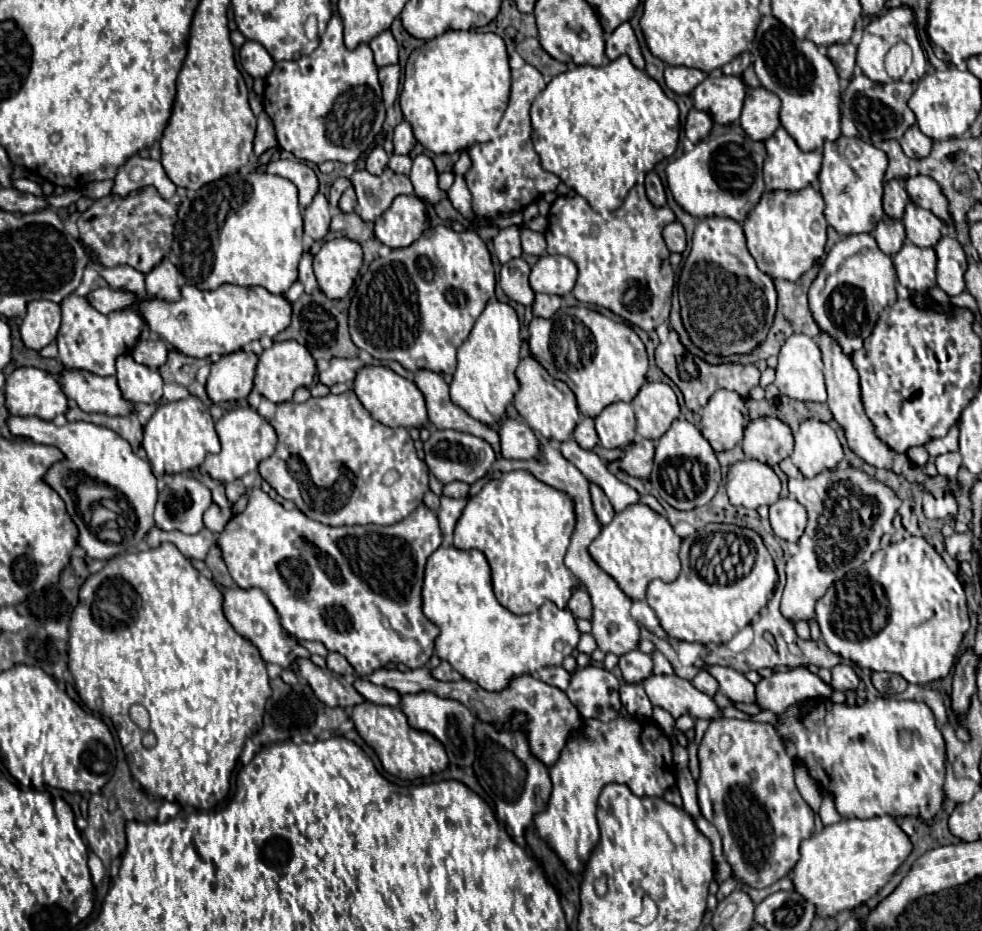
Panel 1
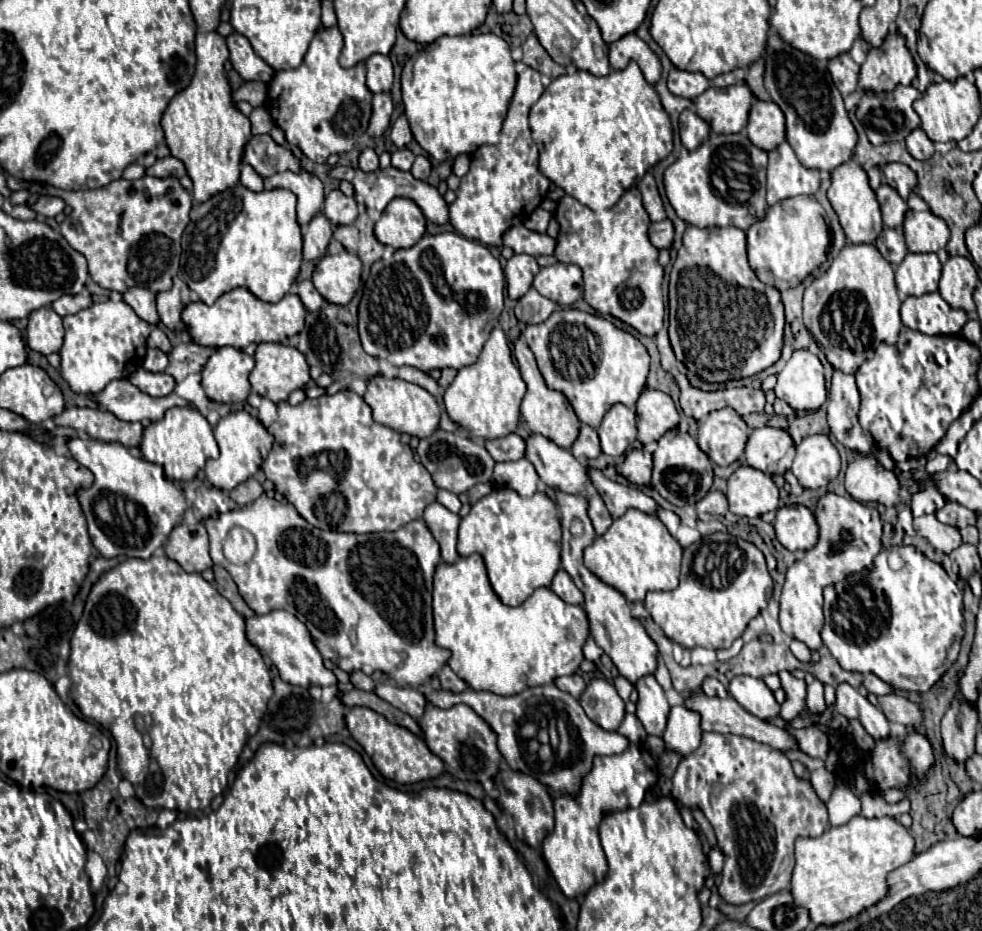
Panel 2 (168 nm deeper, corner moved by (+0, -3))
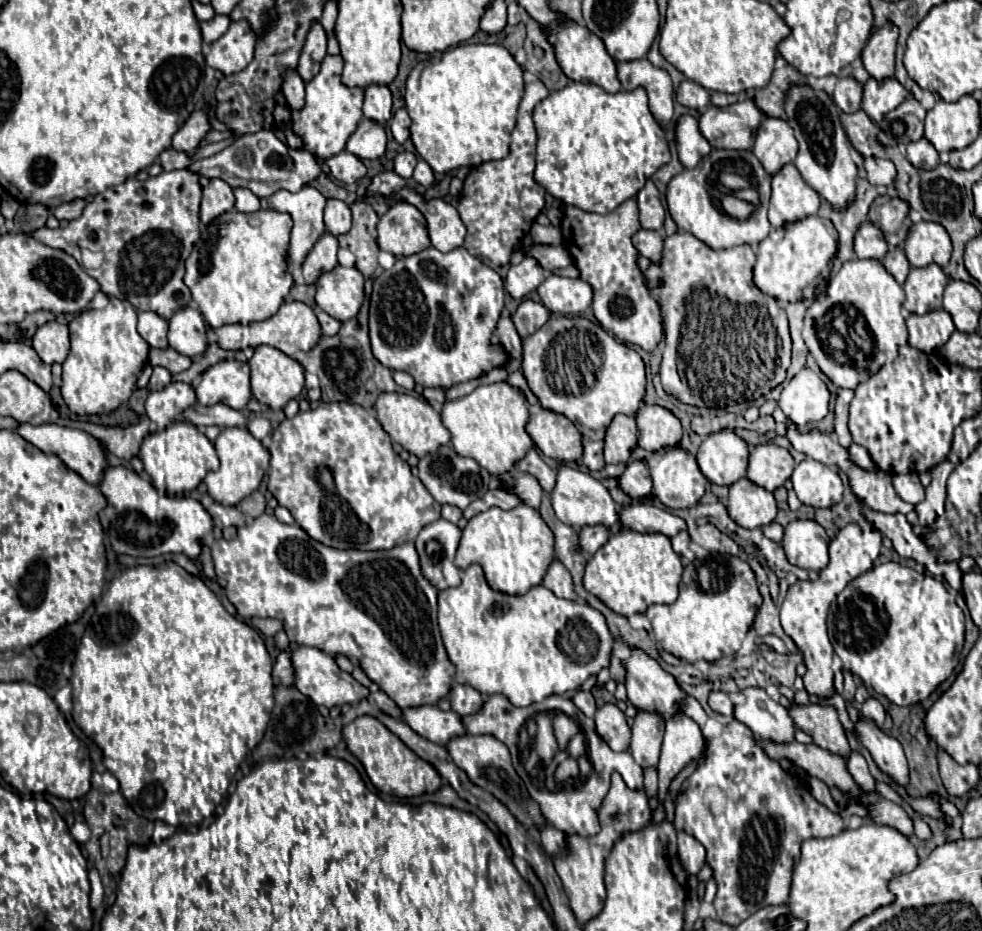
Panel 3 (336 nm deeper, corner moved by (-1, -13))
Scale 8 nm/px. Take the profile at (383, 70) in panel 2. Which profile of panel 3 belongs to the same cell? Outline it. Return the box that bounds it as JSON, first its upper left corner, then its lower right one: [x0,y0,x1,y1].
[364,85,392,123]

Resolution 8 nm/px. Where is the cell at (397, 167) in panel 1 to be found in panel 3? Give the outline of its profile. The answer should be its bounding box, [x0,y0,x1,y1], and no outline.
[394,151,416,179]

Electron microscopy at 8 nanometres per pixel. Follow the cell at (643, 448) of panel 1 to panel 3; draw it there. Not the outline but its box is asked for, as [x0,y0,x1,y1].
[620,461,652,499]

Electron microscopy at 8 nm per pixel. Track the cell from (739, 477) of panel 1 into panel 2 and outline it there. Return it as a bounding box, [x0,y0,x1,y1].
[727,467,779,517]

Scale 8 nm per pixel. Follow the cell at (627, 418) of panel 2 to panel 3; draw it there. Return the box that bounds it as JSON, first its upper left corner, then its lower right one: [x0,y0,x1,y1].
[604,415,636,465]

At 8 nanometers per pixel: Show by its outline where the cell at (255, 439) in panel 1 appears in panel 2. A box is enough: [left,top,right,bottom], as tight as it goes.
[205,411,273,491]

